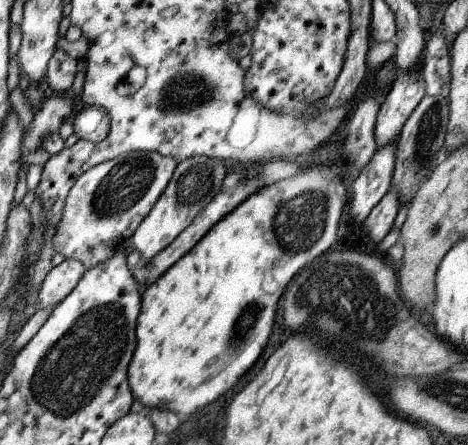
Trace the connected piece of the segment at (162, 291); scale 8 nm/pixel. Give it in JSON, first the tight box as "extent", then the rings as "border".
{"extent":[128,164,348,418],"border":[[[318,164],[307,170],[304,169],[290,178],[267,185],[266,190],[262,188],[262,190],[254,192],[245,202],[242,202],[242,205],[238,205],[232,213],[228,213],[220,222],[217,222],[209,234],[206,234],[205,238],[202,238],[201,242],[194,246],[189,253],[182,256],[172,269],[166,270],[154,284],[147,286],[141,295],[141,314],[137,319],[138,348],[130,361],[128,372],[130,390],[134,390],[134,398],[138,402],[142,402],[146,411],[150,408],[162,408],[162,410],[172,410],[184,418],[184,416],[212,404],[214,400],[218,400],[222,394],[226,394],[230,388],[236,386],[236,380],[240,380],[260,358],[260,354],[272,334],[274,322],[276,322],[278,300],[284,294],[290,280],[304,266],[308,266],[312,260],[316,260],[320,254],[324,254],[336,242],[338,224],[340,224],[342,212],[346,208],[346,202],[348,202],[348,190],[346,190],[342,178],[332,172],[332,168]]]}

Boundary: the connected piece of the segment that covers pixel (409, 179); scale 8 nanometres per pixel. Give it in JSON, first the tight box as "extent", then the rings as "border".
{"extent":[391,97,449,208],"border":[[[424,97],[402,127],[397,138],[396,154],[394,154],[394,172],[392,172],[391,190],[398,194],[399,208],[408,206],[420,186],[432,176],[434,168],[440,162],[438,151],[445,144],[447,122],[449,120],[449,102],[444,97]]]}

